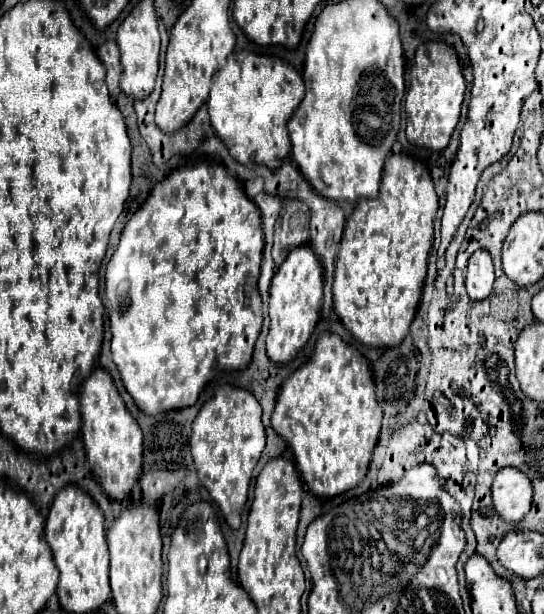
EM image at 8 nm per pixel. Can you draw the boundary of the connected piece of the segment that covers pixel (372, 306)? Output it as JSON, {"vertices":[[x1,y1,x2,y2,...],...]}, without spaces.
{"vertices":[[390,153,384,161,378,197,356,203,336,257,334,309,356,341,388,347,406,337,426,279,436,211,438,197,430,171,406,153]]}

